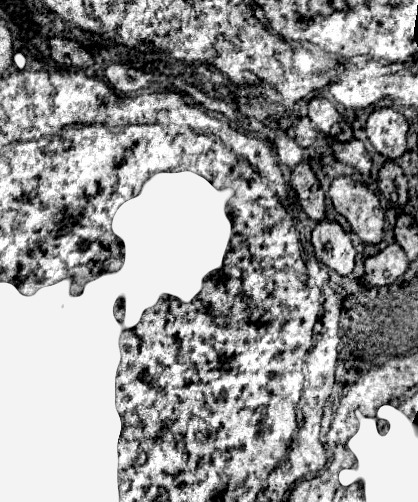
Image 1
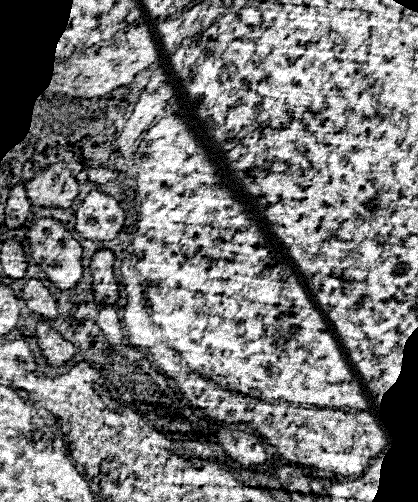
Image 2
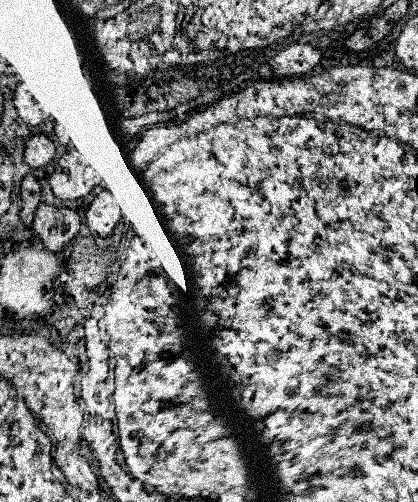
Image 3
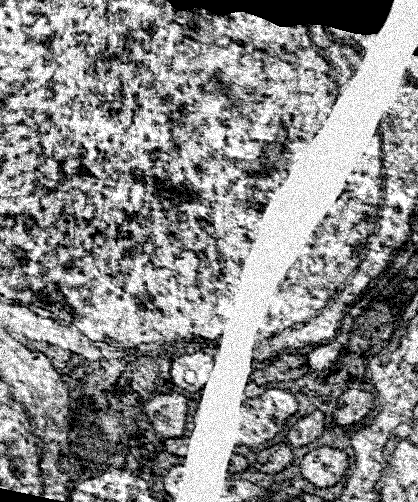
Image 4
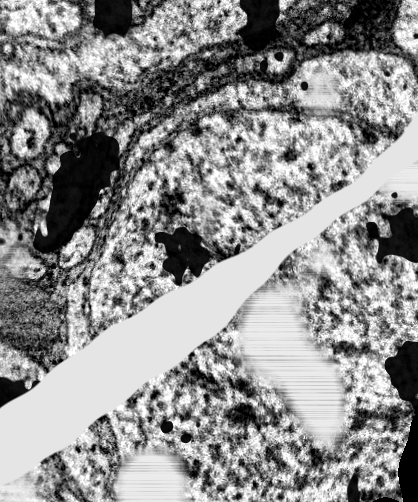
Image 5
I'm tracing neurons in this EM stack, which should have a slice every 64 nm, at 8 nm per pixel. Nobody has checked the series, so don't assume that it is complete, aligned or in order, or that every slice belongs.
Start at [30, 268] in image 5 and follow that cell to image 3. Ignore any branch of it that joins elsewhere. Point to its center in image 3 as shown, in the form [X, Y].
[55, 227]

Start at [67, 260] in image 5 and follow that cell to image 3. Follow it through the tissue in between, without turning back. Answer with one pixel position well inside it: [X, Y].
[103, 216]

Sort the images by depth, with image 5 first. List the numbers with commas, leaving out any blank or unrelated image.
5, 1, 2, 4, 3

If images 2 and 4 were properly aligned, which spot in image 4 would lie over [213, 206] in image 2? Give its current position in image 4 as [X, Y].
[161, 268]

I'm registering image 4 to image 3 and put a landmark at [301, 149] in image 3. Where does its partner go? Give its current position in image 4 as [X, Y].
[349, 190]

